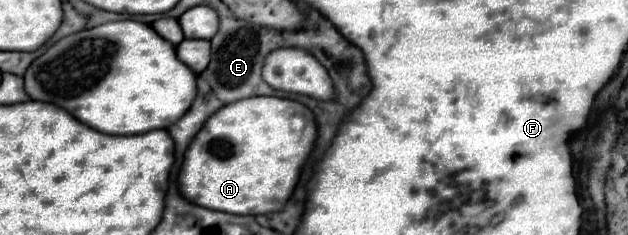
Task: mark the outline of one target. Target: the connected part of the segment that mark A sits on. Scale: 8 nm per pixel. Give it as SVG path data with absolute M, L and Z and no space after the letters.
M254 96L242 102L232 102L216 110L184 152L184 162L178 174L180 194L198 206L228 214L268 214L280 210L292 196L298 184L298 172L308 160L316 140L314 114L300 102L276 96Z

